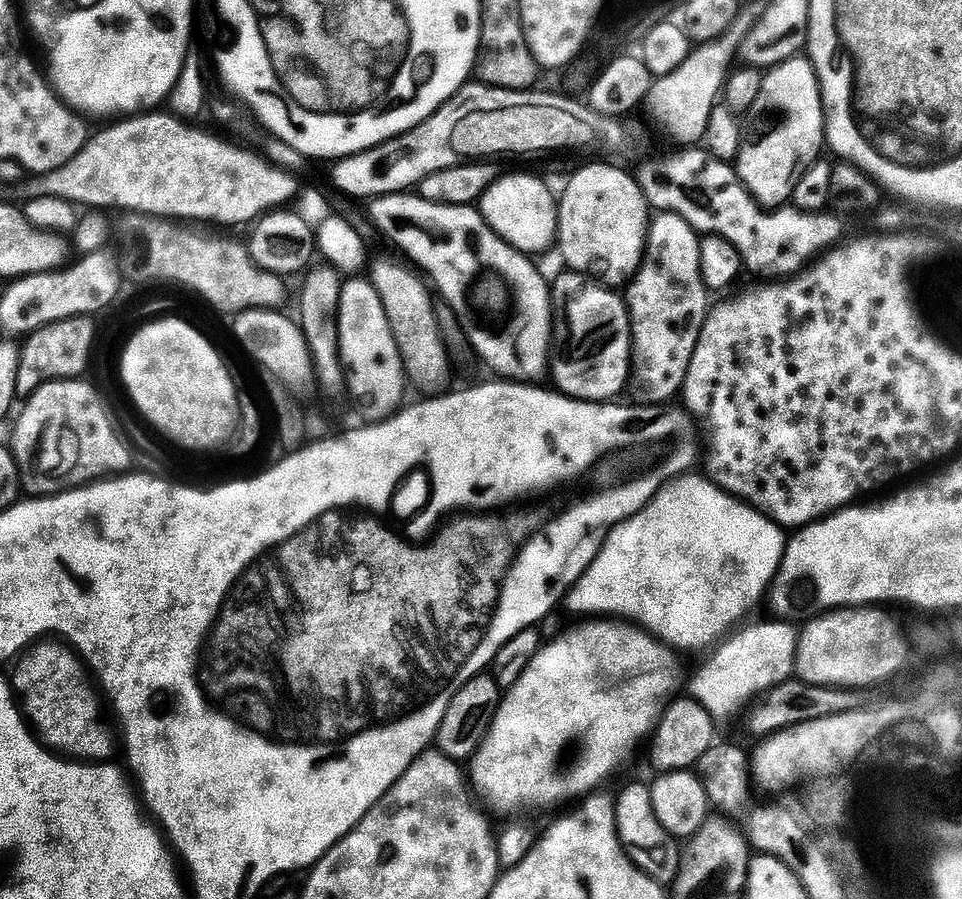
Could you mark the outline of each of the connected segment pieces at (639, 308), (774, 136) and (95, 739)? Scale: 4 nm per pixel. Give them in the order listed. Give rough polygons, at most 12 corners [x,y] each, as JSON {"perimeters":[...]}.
{"perimeters":[[[651,217],[626,288],[637,401],[683,389],[710,306],[700,241]],[[803,55],[764,72],[734,167],[761,208],[787,205],[825,151]],[[64,642],[19,657],[10,687],[41,744],[104,762],[112,736]]]}

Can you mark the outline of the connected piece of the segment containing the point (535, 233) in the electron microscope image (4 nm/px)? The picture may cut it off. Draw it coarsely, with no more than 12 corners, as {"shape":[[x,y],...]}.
{"shape":[[512,172],[478,201],[525,256],[553,251],[560,205],[547,179]]}

